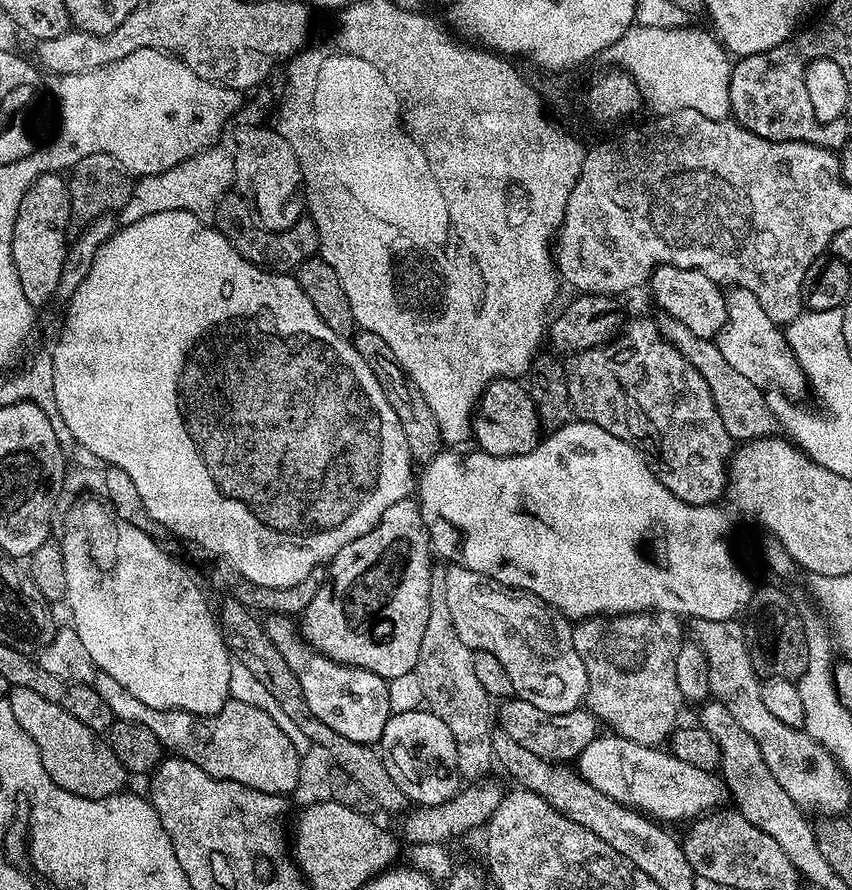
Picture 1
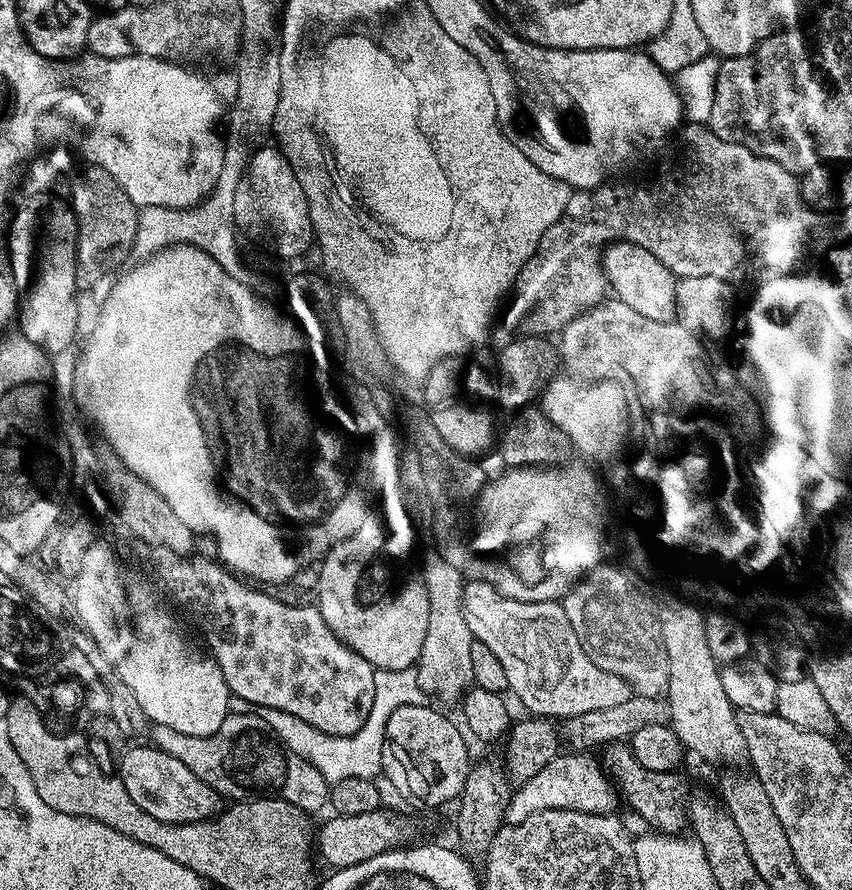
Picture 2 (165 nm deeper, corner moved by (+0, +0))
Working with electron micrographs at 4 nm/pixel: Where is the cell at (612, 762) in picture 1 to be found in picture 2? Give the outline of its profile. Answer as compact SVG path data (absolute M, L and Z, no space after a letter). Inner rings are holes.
M558 754L530 782L519 785L513 791L508 808L504 811L504 820L508 824L526 822L528 816L542 810L578 810L586 814L613 815L617 811L618 793L615 784L608 779L599 759L591 760L588 754Z

